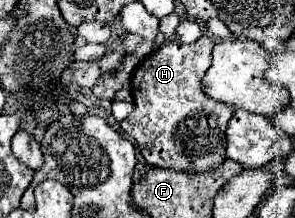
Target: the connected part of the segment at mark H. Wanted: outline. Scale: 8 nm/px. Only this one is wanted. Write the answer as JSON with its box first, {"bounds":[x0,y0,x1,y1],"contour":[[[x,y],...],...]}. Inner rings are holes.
{"bounds":[119,37,235,173],"contour":[[[199,37],[191,45],[167,43],[147,55],[131,79],[133,111],[119,125],[141,149],[149,167],[173,171],[205,173],[225,161],[225,131],[235,107],[209,99],[203,93],[201,79],[211,65],[211,37]]]}

